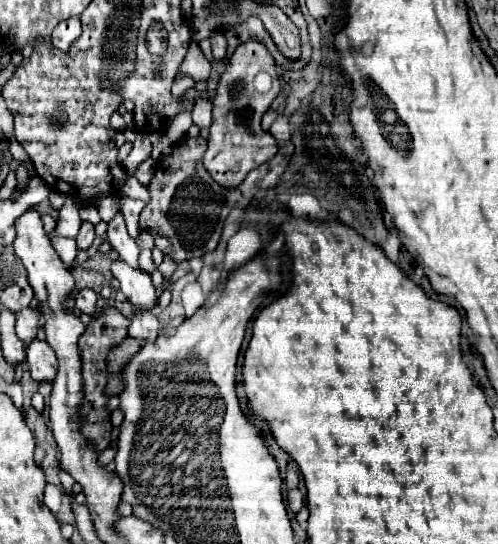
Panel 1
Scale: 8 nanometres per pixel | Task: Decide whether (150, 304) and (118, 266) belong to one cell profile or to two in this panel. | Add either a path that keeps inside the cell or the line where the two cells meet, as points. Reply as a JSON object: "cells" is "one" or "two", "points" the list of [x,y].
{"cells":"one","points":[[137,283]]}

